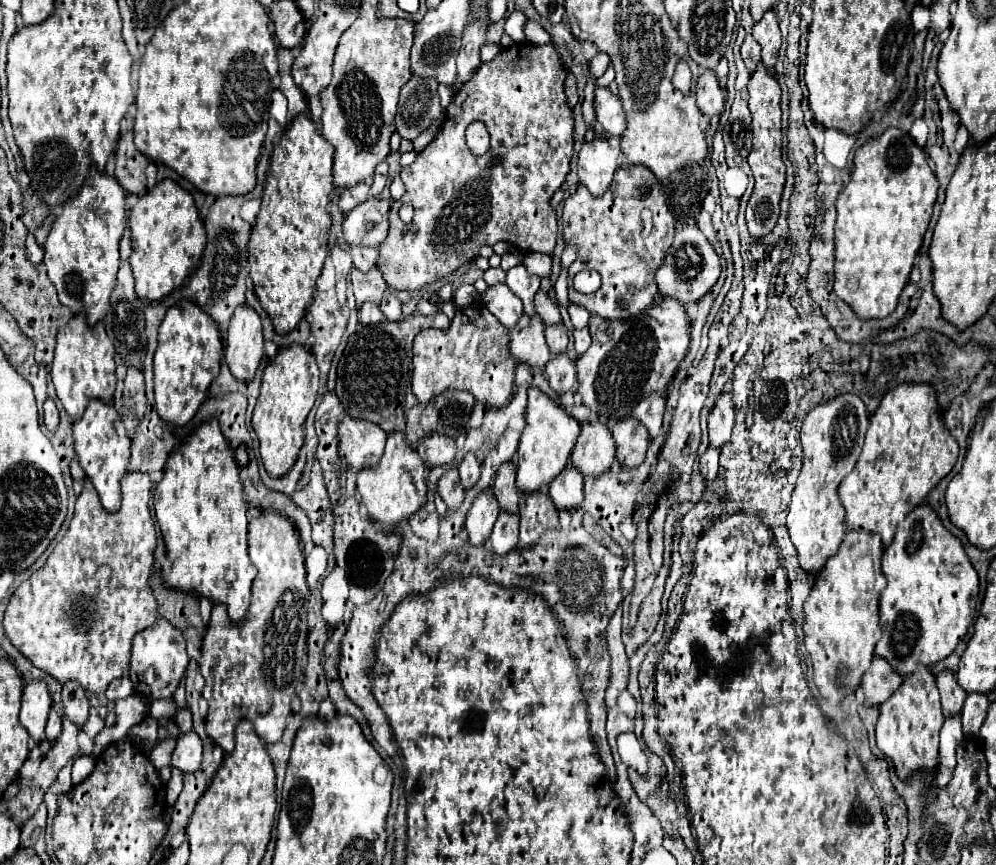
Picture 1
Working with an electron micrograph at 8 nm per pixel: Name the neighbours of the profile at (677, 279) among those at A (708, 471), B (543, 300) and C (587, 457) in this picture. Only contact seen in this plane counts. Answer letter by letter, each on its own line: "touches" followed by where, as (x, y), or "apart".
A: apart
B: apart
C: apart

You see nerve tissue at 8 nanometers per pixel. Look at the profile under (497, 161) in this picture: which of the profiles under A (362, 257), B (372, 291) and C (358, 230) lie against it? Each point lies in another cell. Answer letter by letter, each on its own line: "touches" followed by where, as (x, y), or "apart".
A: touches (377, 258)
B: touches (383, 277)
C: touches (388, 225)

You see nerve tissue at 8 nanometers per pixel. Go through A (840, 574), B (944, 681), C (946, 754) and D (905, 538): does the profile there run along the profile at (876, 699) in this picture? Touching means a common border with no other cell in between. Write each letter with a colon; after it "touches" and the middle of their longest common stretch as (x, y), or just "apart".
A: touches (867, 669)
B: apart
C: apart
D: touches (889, 664)

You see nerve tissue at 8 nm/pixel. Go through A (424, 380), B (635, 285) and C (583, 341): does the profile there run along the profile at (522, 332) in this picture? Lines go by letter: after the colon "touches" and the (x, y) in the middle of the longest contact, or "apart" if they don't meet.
A: touches (508, 350)
B: apart
C: apart

